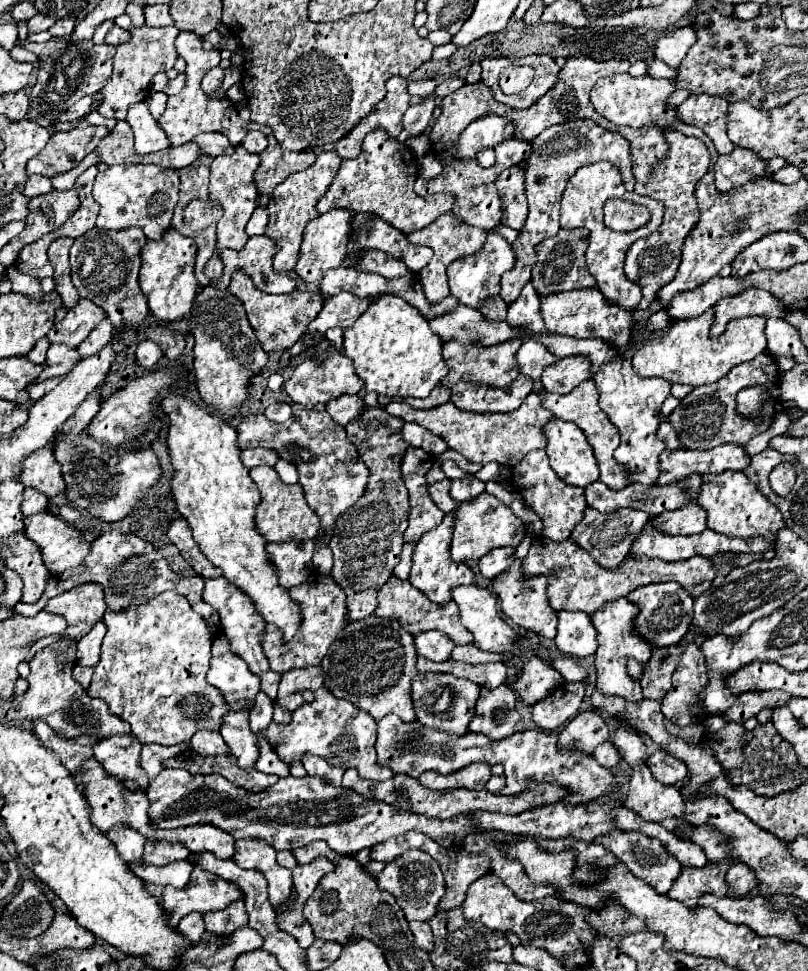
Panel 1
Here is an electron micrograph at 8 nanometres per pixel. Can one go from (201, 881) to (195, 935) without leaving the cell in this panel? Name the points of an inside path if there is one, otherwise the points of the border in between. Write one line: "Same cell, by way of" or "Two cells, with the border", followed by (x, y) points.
Two cells, with the border (175, 927), (179, 924), (179, 921), (182, 918), (184, 918), (184, 916), (187, 916), (192, 912), (200, 913), (201, 915), (203, 915)

